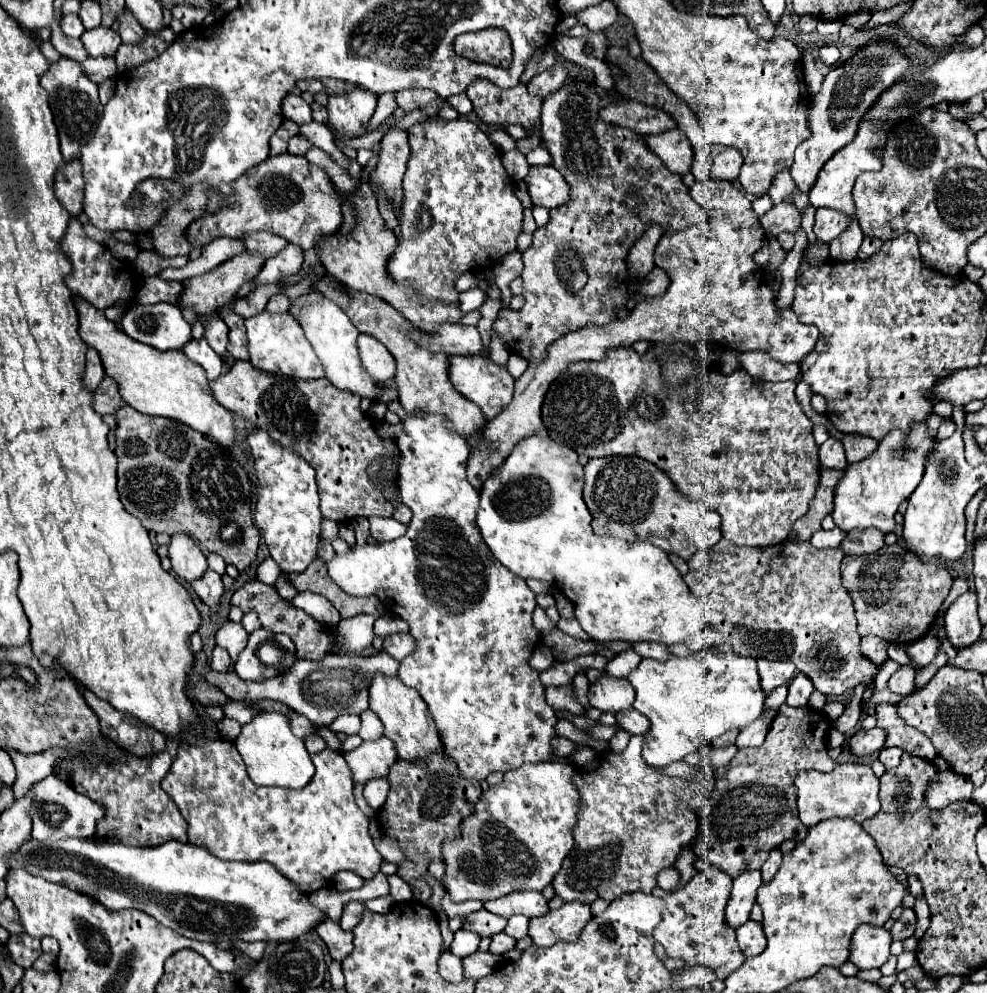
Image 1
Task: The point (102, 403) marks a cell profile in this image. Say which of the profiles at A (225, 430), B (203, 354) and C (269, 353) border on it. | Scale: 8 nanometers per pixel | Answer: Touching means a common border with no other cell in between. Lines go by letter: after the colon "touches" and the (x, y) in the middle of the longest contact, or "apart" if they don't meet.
A: touches (118, 387)
B: apart
C: apart

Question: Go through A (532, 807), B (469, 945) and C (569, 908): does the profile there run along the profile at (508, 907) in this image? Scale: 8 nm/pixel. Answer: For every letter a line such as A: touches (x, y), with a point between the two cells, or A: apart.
A: touches (501, 896)
B: apart
C: touches (540, 915)

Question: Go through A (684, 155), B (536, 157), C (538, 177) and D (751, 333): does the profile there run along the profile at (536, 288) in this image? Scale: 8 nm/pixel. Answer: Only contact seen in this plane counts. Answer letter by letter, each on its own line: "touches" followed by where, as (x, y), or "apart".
A: touches (660, 159)
B: touches (549, 152)
C: touches (568, 186)
D: touches (570, 331)

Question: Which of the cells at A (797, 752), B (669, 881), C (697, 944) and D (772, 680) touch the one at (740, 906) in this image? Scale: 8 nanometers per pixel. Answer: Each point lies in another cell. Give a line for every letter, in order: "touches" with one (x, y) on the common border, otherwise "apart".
A: touches (746, 870)
B: apart
C: touches (726, 905)
D: apart

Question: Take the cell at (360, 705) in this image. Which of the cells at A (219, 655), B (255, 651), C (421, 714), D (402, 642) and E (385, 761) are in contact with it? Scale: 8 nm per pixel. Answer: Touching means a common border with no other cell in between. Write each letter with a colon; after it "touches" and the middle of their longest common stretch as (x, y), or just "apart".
A: touches (217, 670)
B: touches (266, 679)
C: touches (371, 682)
D: touches (390, 655)
E: apart

